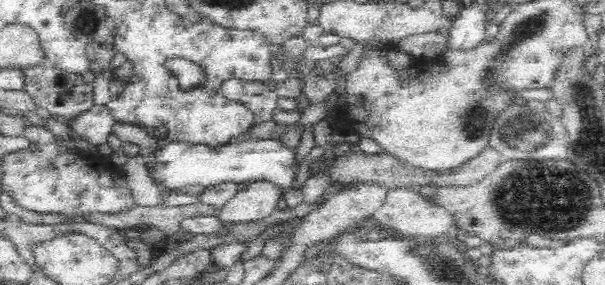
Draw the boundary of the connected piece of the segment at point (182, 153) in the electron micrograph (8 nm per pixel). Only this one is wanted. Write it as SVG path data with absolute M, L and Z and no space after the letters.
M159 139L158 149L153 160L148 161L148 168L154 182L167 186L166 193L172 188L201 185L215 186L226 182L253 182L253 180L272 180L282 186L283 190L293 186L299 170L297 150L285 146L279 139L249 139L241 144L227 144L217 150L205 146L189 144L172 144Z

